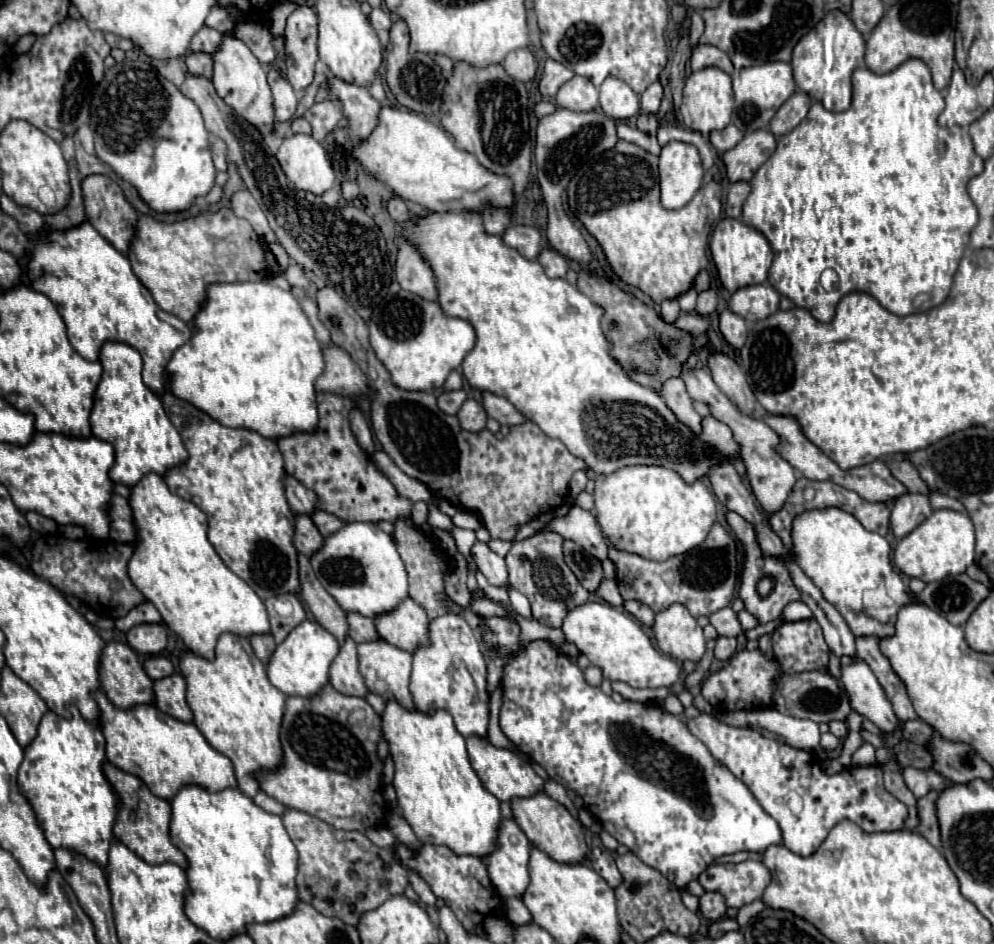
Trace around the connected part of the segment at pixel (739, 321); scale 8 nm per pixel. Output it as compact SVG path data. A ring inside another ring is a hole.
M723 310L719 316L719 330L723 334L723 338L733 346L733 348L741 348L745 344L747 338L747 326L745 320L737 314L733 314L731 310Z

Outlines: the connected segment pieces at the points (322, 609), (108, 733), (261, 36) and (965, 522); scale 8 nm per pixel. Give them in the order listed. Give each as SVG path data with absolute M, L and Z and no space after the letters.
M299 554L299 580L301 580L301 600L309 606L315 620L329 630L339 642L347 638L347 622L345 612L339 608L339 604L329 596L329 592L321 586L317 580L309 558L305 554Z
M101 690L93 692L93 698L99 704L99 728L107 742L107 760L119 770L141 778L155 796L171 800L171 796L175 796L175 792L185 784L199 784L209 792L237 786L231 760L209 746L195 724L185 724L159 712L155 706L117 710L117 706L113 706L113 702L109 702Z
M241 22L241 24L235 26L233 36L239 38L241 42L245 42L261 64L269 66L269 64L275 62L277 56L275 56L273 44L271 44L271 32L263 24Z
M935 510L923 524L909 532L895 548L893 562L895 566L923 582L935 582L945 576L963 574L975 558L975 528L967 514L955 510Z

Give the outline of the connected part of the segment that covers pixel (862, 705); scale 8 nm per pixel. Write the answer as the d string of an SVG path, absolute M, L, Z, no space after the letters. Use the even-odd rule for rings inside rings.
M857 658L857 662L841 662L841 684L849 694L851 708L877 724L881 730L889 732L899 726L893 708L879 686L875 674Z

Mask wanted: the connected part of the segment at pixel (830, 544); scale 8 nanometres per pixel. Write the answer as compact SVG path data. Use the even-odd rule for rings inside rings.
M825 508L795 518L793 548L801 570L809 574L813 584L825 594L825 600L837 606L853 636L869 634L875 638L887 638L895 634L897 612L915 602L915 594L903 582L901 574L893 570L891 548L883 536L865 530L857 518L841 508ZM865 592L873 594L867 604L863 602Z

